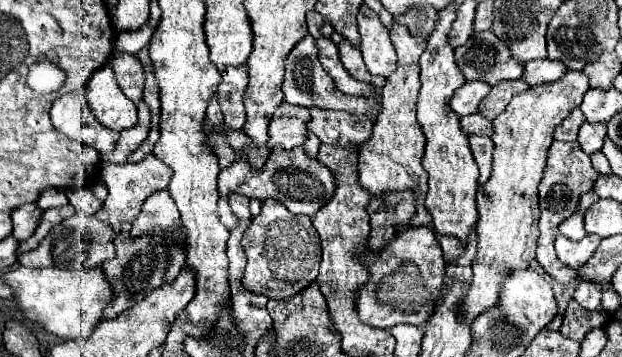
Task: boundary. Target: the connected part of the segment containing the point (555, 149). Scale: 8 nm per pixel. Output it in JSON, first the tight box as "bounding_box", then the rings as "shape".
{"bounding_box":[536,141,598,283],"shape":[[[554,141],[550,145],[548,151],[548,161],[546,161],[546,169],[544,169],[544,177],[540,181],[538,187],[538,199],[540,199],[540,221],[538,221],[538,229],[540,229],[540,239],[538,239],[538,253],[536,259],[540,263],[540,267],[556,281],[560,283],[572,283],[578,273],[574,273],[574,269],[562,265],[562,261],[558,261],[556,251],[554,251],[554,239],[558,235],[558,225],[568,219],[570,215],[576,213],[576,207],[580,203],[580,197],[588,191],[592,191],[594,183],[598,179],[598,173],[594,171],[590,157],[586,153],[582,153],[580,145],[574,143],[562,143],[562,141]]]}

